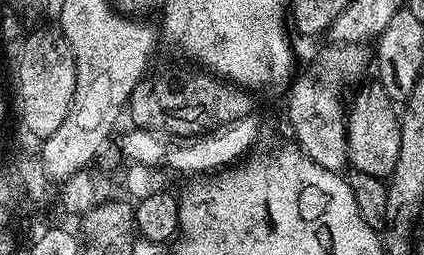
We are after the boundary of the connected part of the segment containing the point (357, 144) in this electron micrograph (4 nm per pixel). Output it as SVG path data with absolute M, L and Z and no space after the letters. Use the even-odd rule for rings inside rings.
M377 80L368 86L360 85L351 106L346 107L347 160L352 171L360 170L374 178L390 179L393 168L397 168L397 155L401 153L400 111L396 103L385 92Z

